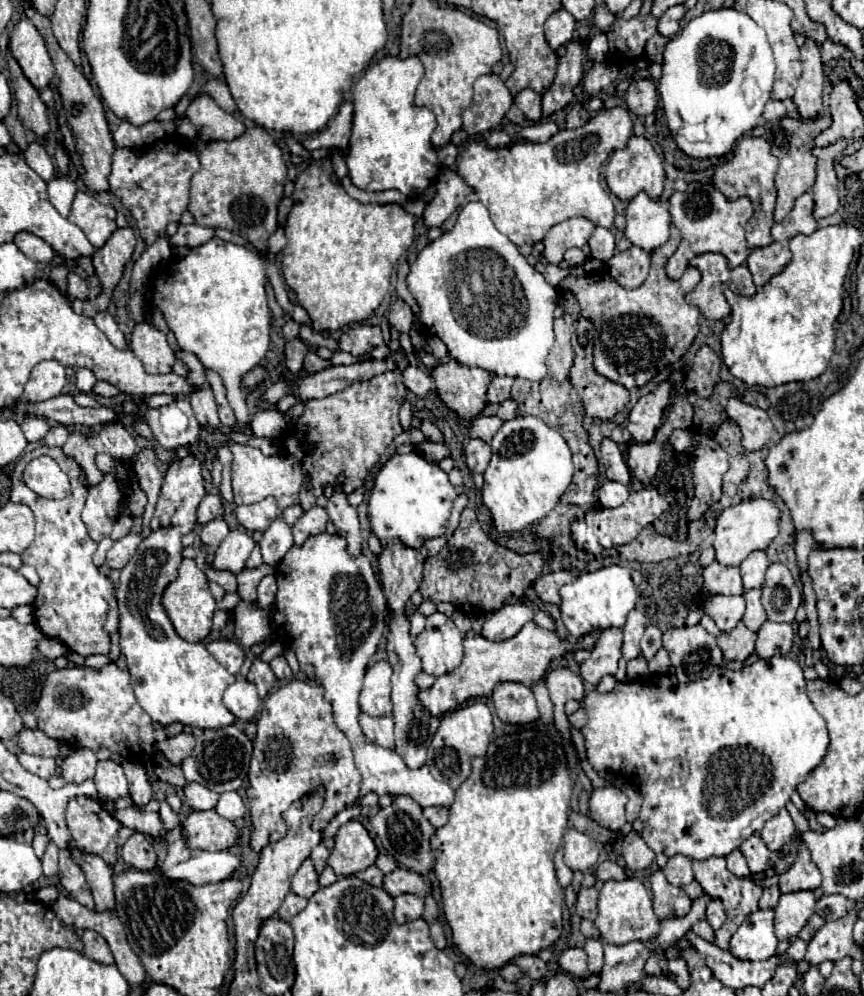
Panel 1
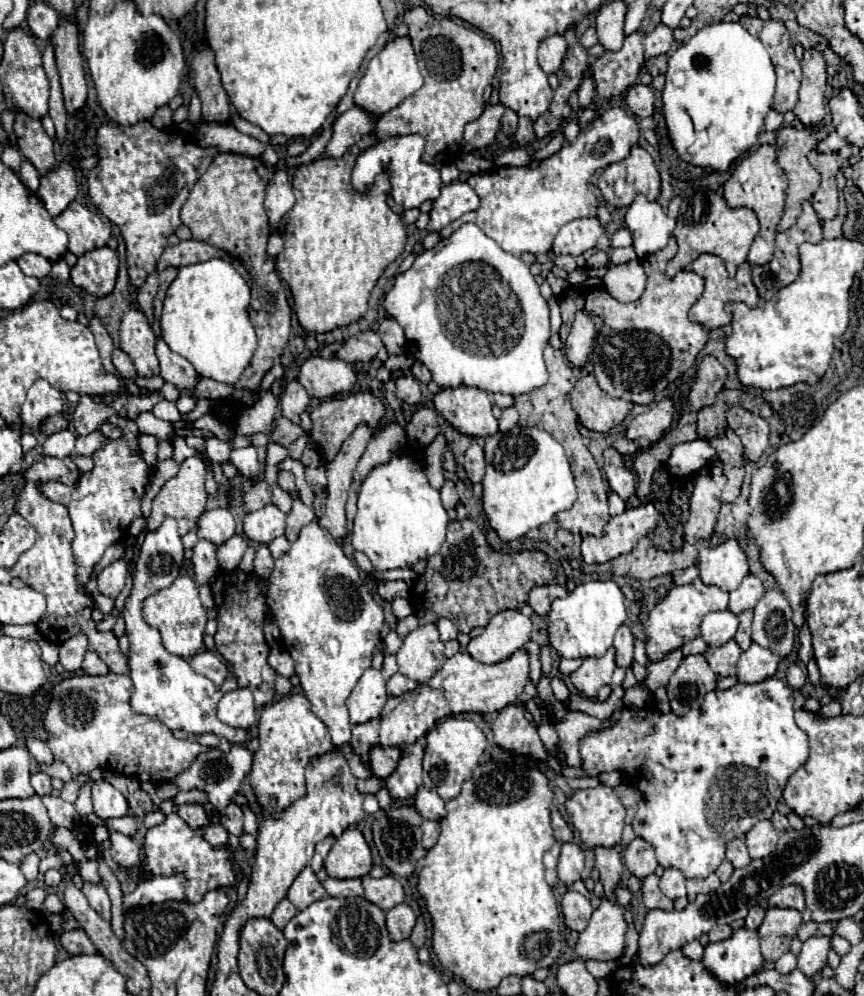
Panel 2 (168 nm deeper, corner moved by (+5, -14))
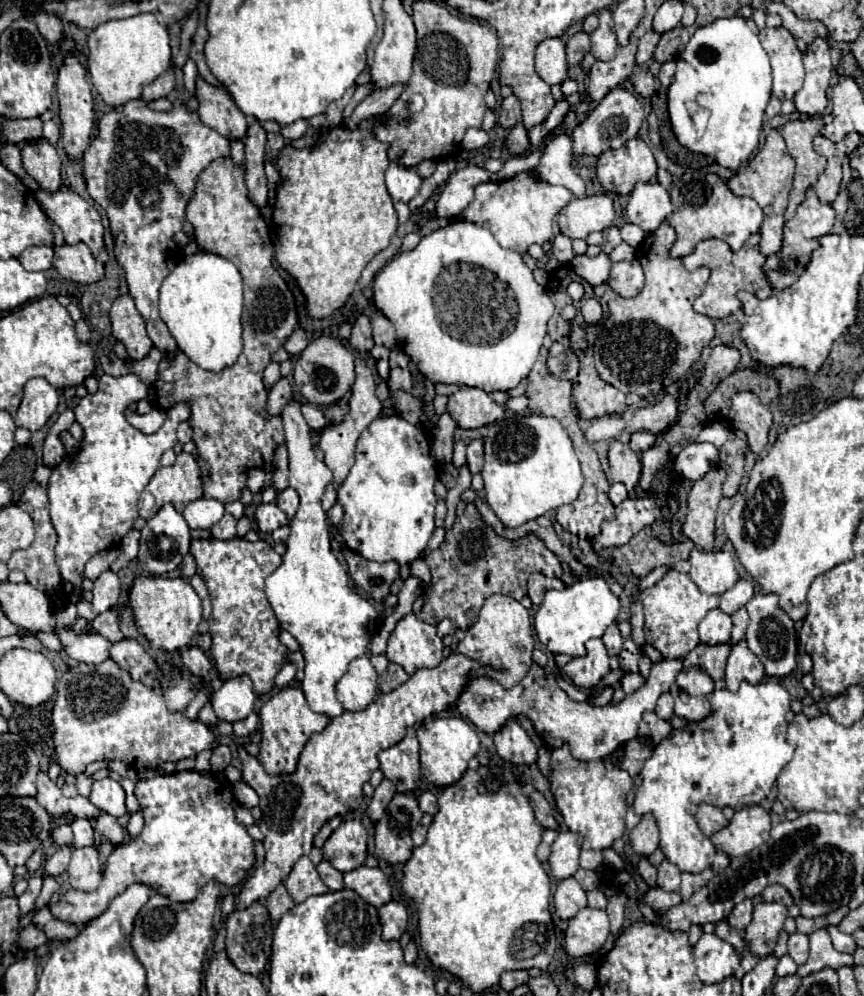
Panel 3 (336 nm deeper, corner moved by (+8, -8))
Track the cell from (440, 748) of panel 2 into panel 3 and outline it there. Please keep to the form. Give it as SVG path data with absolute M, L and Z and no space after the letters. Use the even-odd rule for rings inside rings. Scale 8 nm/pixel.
M438 717L424 721L418 727L418 741L420 741L422 775L436 787L448 787L456 783L464 775L468 761L480 749L480 739L476 729L462 717Z

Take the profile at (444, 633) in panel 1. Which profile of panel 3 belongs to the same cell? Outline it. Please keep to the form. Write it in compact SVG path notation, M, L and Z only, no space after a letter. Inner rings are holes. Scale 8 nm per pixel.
M410 613L402 617L392 631L386 657L404 667L408 675L414 675L418 669L436 667L444 657L442 649L444 645L436 635L436 627L416 619L416 615Z

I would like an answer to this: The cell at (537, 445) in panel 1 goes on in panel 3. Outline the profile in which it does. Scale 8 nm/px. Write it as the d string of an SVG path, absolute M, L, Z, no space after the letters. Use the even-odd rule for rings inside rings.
M512 415L488 425L484 437L484 493L486 503L504 523L518 527L526 521L572 503L582 487L580 463L566 429L554 417Z

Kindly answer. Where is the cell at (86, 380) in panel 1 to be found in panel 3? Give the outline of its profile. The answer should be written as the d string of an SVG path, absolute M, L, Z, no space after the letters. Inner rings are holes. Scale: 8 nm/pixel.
M136 375L98 379L100 387L94 395L86 395L74 407L76 423L84 429L84 439L76 455L66 455L60 465L52 469L48 481L50 517L58 533L56 561L62 577L72 583L74 591L82 593L84 565L102 549L118 547L122 537L138 519L138 497L158 469L160 455L174 447L176 427L192 417L190 403L180 405L180 419L166 421L154 435L144 435L134 429L124 411L130 403L146 397L148 387Z

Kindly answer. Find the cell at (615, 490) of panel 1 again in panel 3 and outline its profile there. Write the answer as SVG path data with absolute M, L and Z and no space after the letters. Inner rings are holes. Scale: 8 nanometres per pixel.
M614 483L614 485L610 487L608 495L610 495L610 501L612 501L614 505L620 505L620 503L622 503L622 501L628 497L628 493L626 493L626 487L624 487L622 483Z

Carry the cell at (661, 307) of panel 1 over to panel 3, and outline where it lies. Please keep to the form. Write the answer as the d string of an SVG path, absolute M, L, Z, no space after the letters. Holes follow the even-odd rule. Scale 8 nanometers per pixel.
M664 221L656 233L646 235L636 247L636 257L646 273L646 285L636 297L618 297L606 283L594 287L594 295L606 307L602 333L598 333L594 341L596 371L602 381L622 393L636 393L642 399L648 399L678 381L714 337L712 319L698 315L692 309L694 299L702 293L710 277L710 269L702 267L688 271L682 265L682 259L672 259L668 251L674 241L676 233Z

